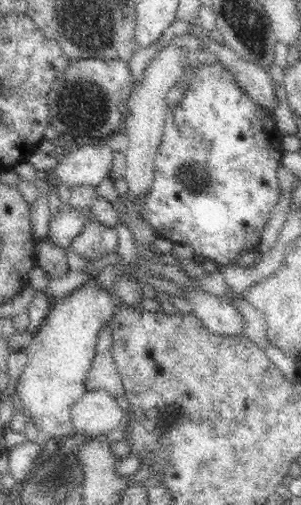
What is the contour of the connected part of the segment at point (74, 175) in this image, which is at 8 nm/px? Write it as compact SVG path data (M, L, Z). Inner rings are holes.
M107 145L83 146L67 154L58 163L51 177L56 183L73 187L99 187L110 177L114 151Z

